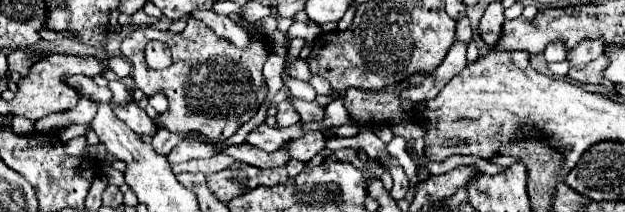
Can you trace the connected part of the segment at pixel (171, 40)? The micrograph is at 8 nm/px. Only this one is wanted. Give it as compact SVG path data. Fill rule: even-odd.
M188 19L188 25L182 33L158 31L156 27L138 27L120 43L122 55L132 63L132 79L144 95L164 93L170 107L160 115L160 125L172 133L190 133L196 131L204 139L190 137L194 141L214 143L232 137L252 115L260 109L268 95L266 81L262 77L262 65L268 59L268 41L262 33L248 33L250 45L240 49L228 39L218 37L202 21ZM150 39L166 43L172 51L172 65L160 73L152 73L144 61L144 45Z

